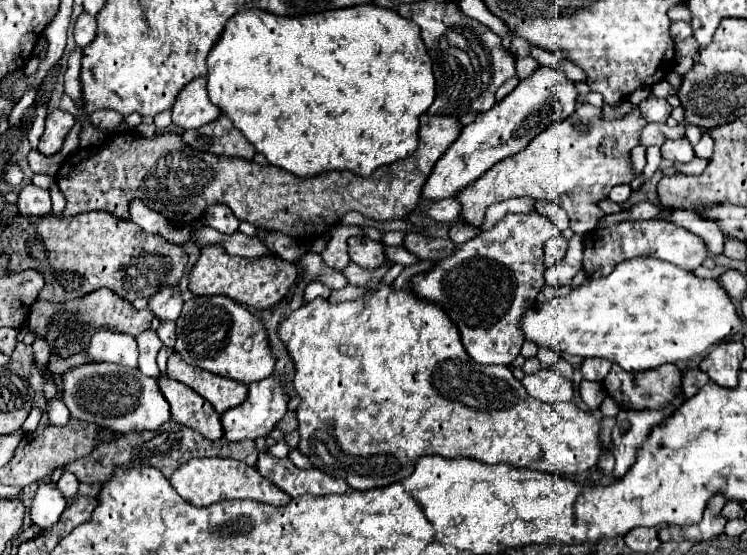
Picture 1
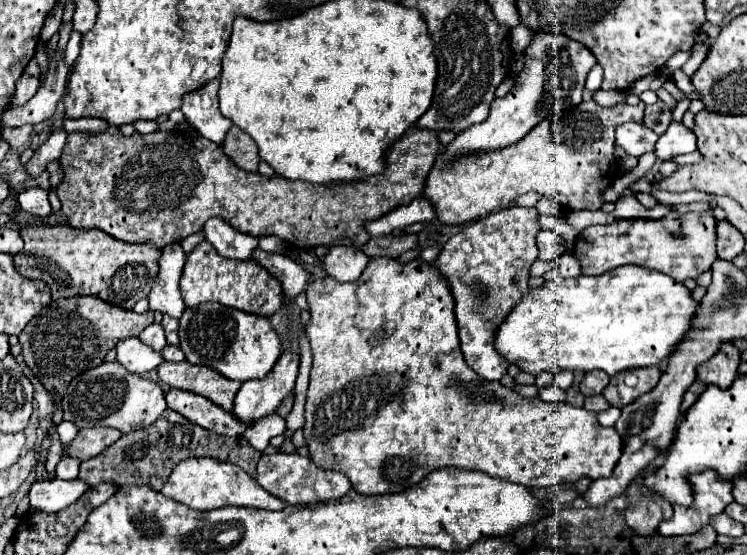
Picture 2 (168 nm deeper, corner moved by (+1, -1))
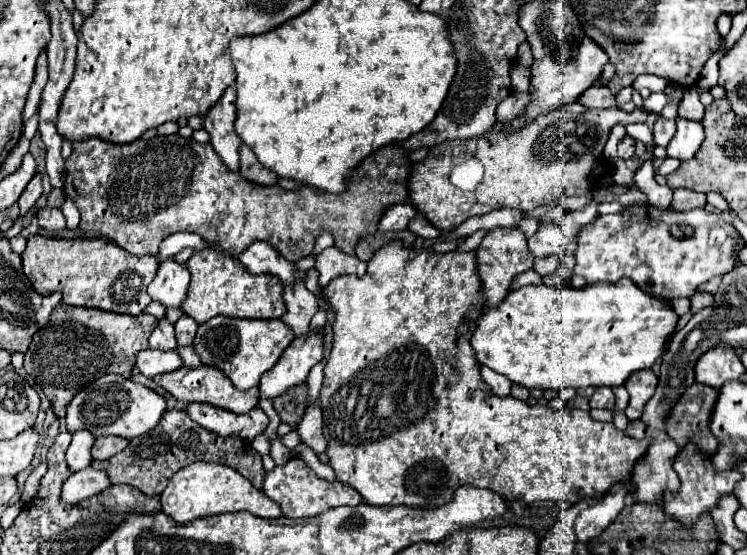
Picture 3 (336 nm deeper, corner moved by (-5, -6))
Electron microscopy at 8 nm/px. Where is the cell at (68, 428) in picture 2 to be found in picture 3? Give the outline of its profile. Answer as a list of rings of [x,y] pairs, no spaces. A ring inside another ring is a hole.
[[[82,430],[82,432],[72,434],[72,442],[66,450],[66,462],[72,472],[78,472],[78,470],[84,470],[90,466],[90,462],[92,462],[90,446],[92,444],[94,444],[94,436],[90,432]]]

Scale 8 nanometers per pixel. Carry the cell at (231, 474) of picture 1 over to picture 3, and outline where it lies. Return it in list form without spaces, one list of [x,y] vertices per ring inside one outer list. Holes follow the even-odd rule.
[[[194,462],[182,470],[178,470],[178,474],[174,474],[174,478],[170,480],[170,484],[166,486],[166,490],[160,496],[162,502],[162,510],[174,518],[176,522],[192,522],[196,518],[204,518],[204,516],[214,516],[214,514],[222,514],[222,512],[240,512],[246,510],[254,516],[262,516],[262,518],[280,518],[282,510],[276,506],[274,500],[270,500],[262,490],[254,488],[250,482],[246,482],[246,478],[230,468],[230,466],[222,466],[222,464],[214,464],[214,462]]]

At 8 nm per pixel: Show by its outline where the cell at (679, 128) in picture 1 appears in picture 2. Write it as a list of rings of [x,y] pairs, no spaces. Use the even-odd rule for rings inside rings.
[[[624,123],[616,127],[616,145],[634,157],[654,151],[656,139],[658,135],[640,123]]]

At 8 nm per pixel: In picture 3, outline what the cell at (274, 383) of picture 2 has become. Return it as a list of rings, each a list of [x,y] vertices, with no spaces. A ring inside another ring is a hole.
[[[308,332],[302,338],[294,338],[286,352],[280,356],[274,368],[270,368],[260,380],[260,398],[278,398],[292,386],[300,386],[306,382],[310,368],[322,360],[324,346],[322,334]]]

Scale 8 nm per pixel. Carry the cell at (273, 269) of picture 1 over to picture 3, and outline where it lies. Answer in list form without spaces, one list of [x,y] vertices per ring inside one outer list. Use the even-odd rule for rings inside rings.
[[[204,248],[192,254],[192,258],[186,262],[186,268],[190,270],[192,280],[182,310],[198,324],[218,314],[236,318],[282,318],[286,312],[282,300],[282,280],[272,274],[254,276],[234,256],[220,254],[214,248]]]

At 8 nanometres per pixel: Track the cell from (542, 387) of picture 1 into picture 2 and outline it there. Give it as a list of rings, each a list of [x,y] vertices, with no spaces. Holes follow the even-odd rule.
[[[552,383],[552,385],[544,387],[544,389],[540,389],[538,391],[538,397],[544,399],[544,401],[548,401],[548,403],[562,403],[566,399],[566,393]]]

